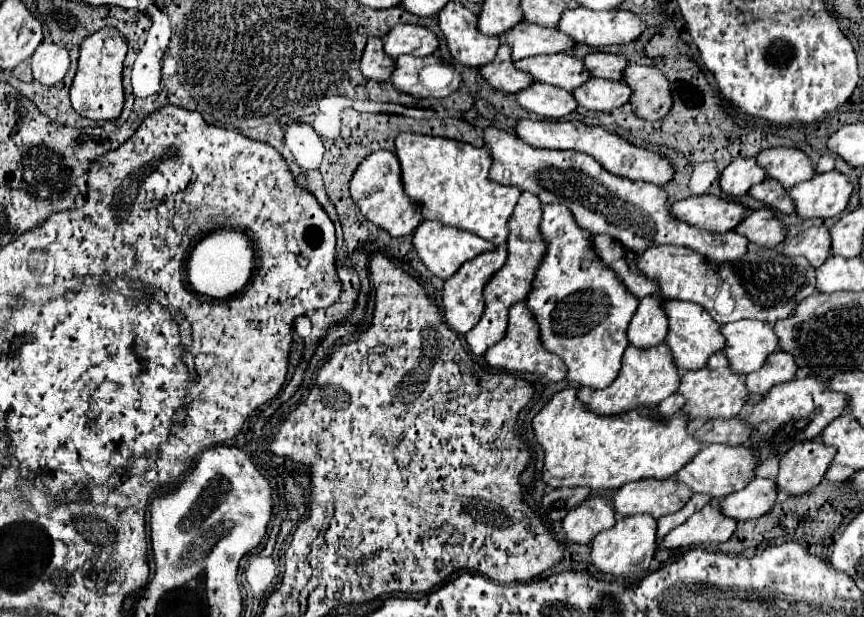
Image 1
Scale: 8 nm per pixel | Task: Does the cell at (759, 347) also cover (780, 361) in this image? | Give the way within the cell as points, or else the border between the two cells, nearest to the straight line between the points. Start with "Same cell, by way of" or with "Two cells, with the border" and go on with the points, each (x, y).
Two cells, with the border (744, 377), (744, 375), (759, 370), (765, 363), (767, 356), (778, 349)

